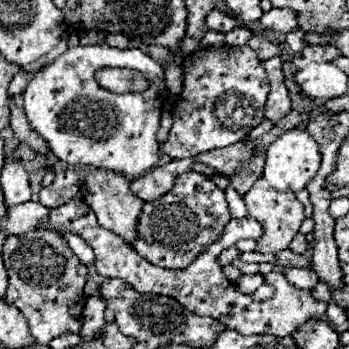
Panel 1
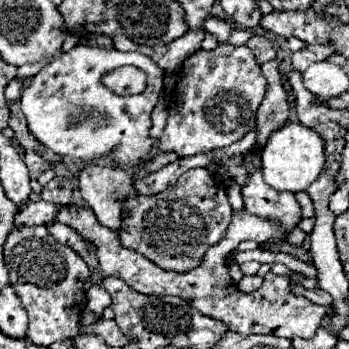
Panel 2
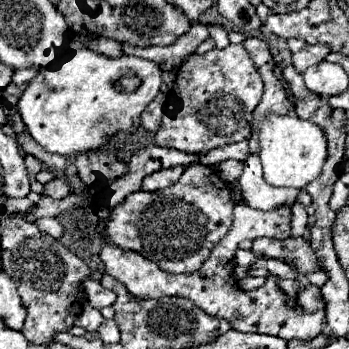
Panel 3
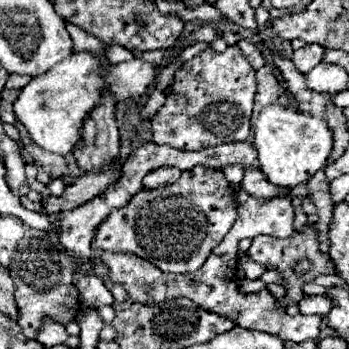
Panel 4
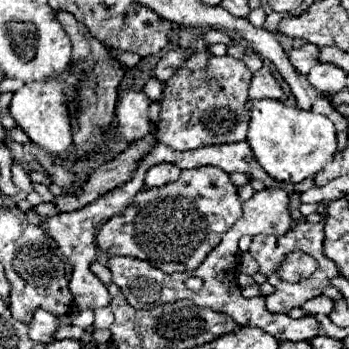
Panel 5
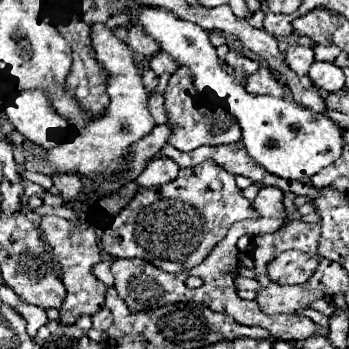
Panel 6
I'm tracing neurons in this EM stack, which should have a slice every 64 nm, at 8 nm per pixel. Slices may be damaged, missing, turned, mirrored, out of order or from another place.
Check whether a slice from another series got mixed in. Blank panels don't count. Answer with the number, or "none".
none

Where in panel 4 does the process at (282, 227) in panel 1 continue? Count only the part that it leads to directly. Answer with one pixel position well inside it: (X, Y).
(255, 182)

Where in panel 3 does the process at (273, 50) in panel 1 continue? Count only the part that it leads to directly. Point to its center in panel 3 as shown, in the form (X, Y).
(260, 54)

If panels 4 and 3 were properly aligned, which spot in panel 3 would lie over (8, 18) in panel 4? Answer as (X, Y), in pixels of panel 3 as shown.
(8, 18)

